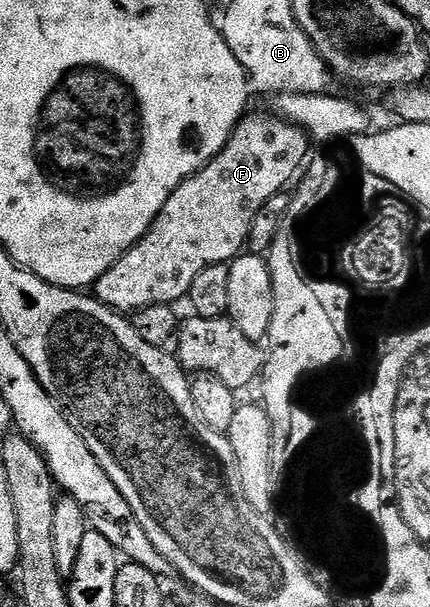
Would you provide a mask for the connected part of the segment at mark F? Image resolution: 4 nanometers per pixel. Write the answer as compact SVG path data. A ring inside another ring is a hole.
M275 112L252 113L245 113L240 119L230 140L224 145L222 152L218 152L218 156L214 156L197 174L174 188L170 200L166 200L154 224L150 224L146 233L97 280L94 297L102 305L128 316L154 304L176 304L179 298L180 301L187 299L190 284L194 284L194 276L198 276L202 268L210 268L219 262L228 264L232 259L240 257L248 245L252 221L256 219L266 200L281 193L285 189L284 185L301 173L310 154L310 138L301 126L281 118Z

